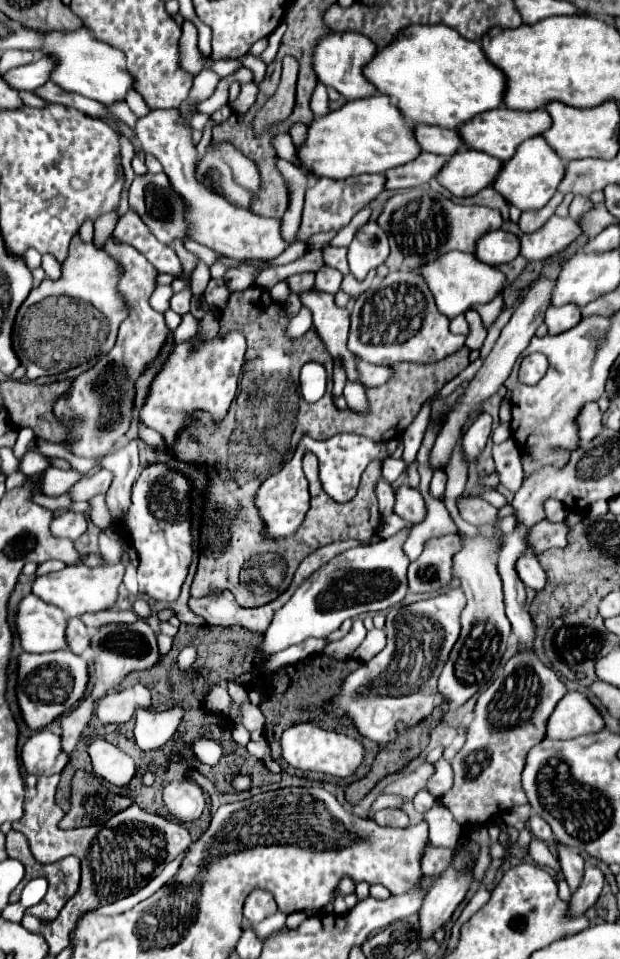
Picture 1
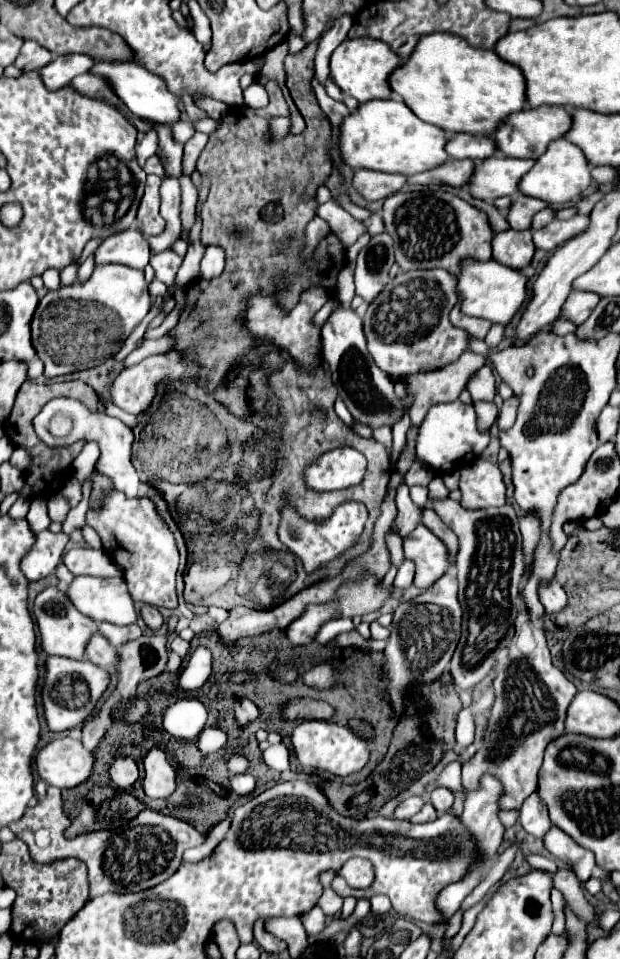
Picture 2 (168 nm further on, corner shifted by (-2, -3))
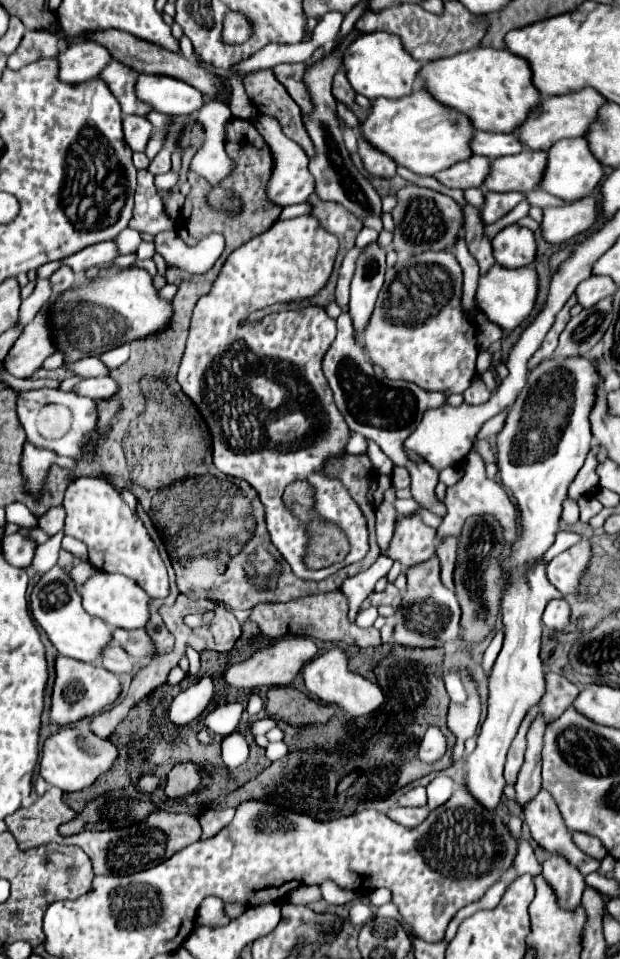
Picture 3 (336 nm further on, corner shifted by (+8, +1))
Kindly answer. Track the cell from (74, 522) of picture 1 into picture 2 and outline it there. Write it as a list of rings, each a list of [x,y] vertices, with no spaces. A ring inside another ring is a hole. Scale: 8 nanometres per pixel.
[[[44,530],[36,534],[36,546],[28,552],[28,556],[24,556],[22,566],[20,566],[26,578],[32,580],[32,578],[44,578],[52,574],[56,568],[54,562],[56,564],[60,562],[68,540],[70,538],[64,532],[54,534],[50,530]]]

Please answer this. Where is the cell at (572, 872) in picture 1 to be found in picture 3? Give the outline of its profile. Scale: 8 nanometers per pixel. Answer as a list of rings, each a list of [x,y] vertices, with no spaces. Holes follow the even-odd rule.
[[[542,788],[528,804],[524,804],[522,814],[532,832],[532,838],[542,848],[552,854],[566,854],[566,858],[570,858],[570,862],[574,862],[574,866],[578,866],[584,876],[600,868],[600,860],[584,854],[572,842],[572,832],[566,828],[562,814],[548,790]]]

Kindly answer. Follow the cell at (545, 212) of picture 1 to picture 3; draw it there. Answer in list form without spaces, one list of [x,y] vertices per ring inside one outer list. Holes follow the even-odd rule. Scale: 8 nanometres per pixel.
[[[484,192],[484,206],[480,208],[480,218],[484,224],[492,224],[504,214],[508,214],[518,202],[524,200],[522,192]]]

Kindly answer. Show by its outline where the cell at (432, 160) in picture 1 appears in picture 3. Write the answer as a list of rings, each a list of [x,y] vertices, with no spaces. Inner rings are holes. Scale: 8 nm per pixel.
[[[472,156],[466,162],[458,162],[454,168],[442,170],[436,174],[436,180],[440,180],[448,188],[480,188],[490,174],[490,158]]]

